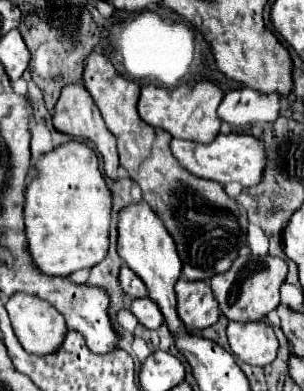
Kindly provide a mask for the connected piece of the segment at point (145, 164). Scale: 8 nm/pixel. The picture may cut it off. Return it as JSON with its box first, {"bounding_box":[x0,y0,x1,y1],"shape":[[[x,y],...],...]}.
{"bounding_box":[83,51,247,281],"shape":[[[91,51],[85,59],[83,83],[97,103],[107,129],[117,137],[121,165],[141,187],[143,199],[151,205],[173,237],[177,253],[183,261],[183,275],[187,279],[209,281],[215,273],[227,271],[237,257],[239,247],[245,245],[247,215],[241,213],[239,205],[227,197],[219,183],[199,179],[187,169],[181,169],[169,149],[171,135],[163,129],[147,125],[137,113],[139,85],[121,77],[109,57]]]}

